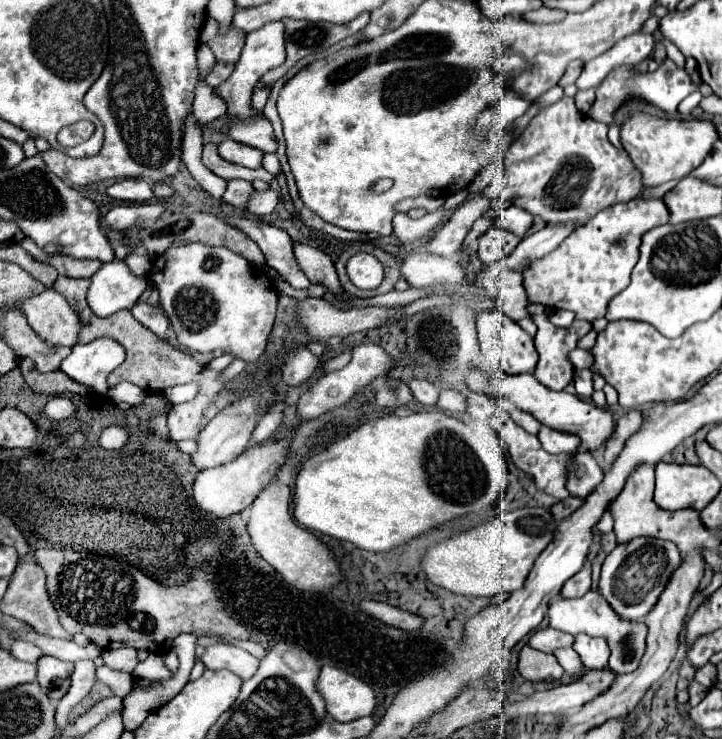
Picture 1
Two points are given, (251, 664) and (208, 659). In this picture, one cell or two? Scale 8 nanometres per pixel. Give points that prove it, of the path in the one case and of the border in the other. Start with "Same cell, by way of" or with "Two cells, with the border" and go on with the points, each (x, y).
Same cell, by way of (230, 657)

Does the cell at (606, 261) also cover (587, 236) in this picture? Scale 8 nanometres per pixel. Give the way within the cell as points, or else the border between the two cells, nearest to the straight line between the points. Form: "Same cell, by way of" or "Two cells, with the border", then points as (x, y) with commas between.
Same cell, by way of (587, 252)

